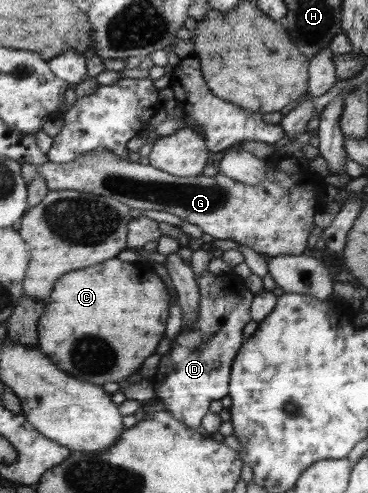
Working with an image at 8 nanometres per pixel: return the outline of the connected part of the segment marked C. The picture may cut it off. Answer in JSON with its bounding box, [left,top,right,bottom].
[38,257,178,387]

